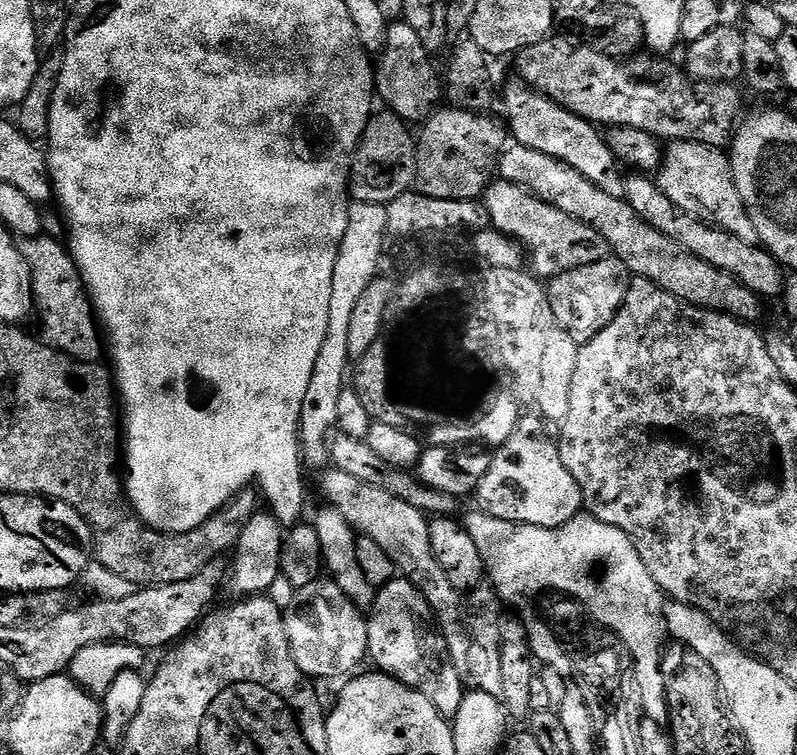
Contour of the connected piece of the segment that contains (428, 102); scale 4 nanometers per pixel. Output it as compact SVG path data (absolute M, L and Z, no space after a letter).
M397 22L389 27L384 51L379 53L374 64L374 92L379 103L381 100L387 111L412 126L427 120L442 100L441 77L428 60L431 60L430 53L422 46L422 38L418 38L409 24Z

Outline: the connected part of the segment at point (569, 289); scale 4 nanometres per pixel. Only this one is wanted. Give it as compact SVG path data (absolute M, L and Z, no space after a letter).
M609 258L566 270L547 281L548 301L557 325L570 334L577 344L582 345L594 334L598 334L618 314L628 293L630 273L620 260Z

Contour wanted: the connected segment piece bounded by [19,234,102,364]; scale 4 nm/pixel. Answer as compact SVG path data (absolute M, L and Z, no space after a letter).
M41 234L25 239L19 245L32 280L34 312L37 317L40 315L38 336L54 350L64 352L84 364L95 364L101 359L100 352L102 356L102 336L98 331L98 321L92 301L88 299L88 292L84 288L84 280L72 261L71 251L61 241L60 244L51 240L48 234Z

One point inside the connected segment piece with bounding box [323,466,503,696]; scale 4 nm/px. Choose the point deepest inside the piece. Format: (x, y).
(470, 620)

